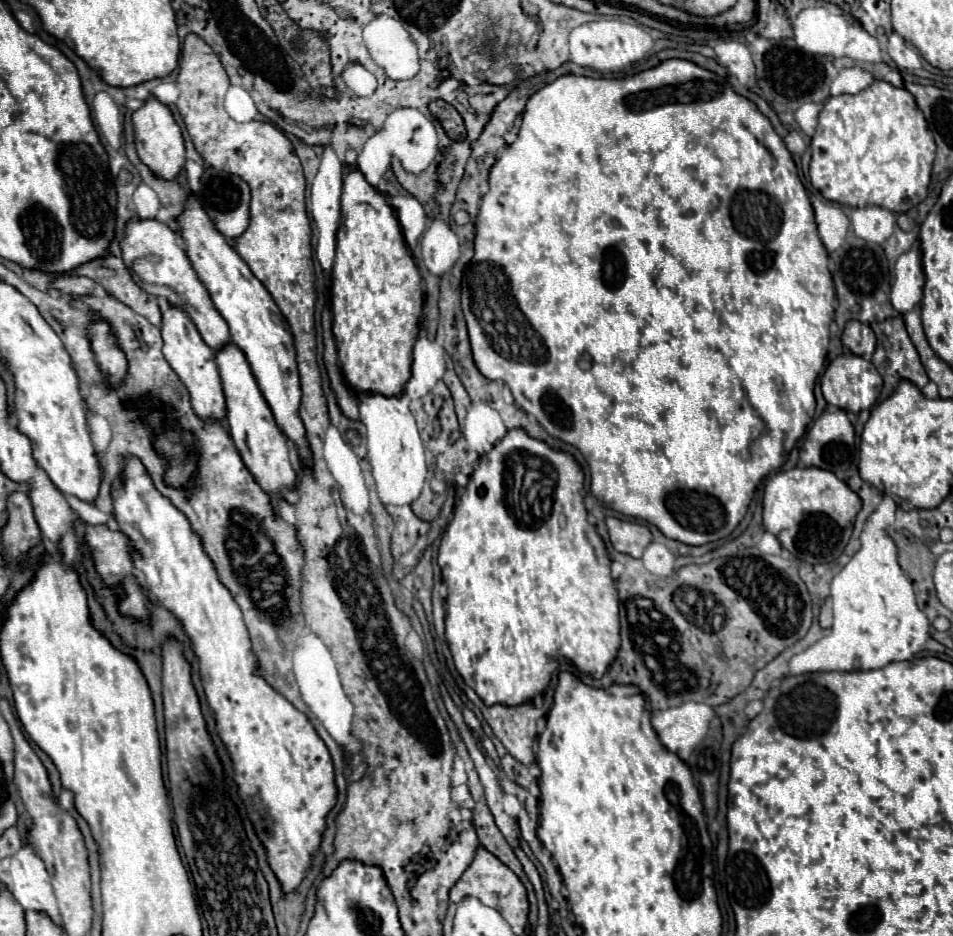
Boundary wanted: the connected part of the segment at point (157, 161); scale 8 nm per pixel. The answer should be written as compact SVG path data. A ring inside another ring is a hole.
M149 96L139 110L131 116L133 130L135 130L135 148L143 164L147 164L159 178L175 180L179 170L185 164L185 142L181 136L181 128L177 126L171 110L161 104L155 96Z

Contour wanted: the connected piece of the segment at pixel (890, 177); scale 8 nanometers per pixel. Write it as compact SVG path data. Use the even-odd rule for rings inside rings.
M877 80L859 94L827 98L811 152L811 184L825 200L851 208L881 206L901 214L927 198L935 142L929 122L905 88Z

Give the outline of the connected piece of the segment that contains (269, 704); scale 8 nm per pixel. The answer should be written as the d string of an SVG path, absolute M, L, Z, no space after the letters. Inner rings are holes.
M125 456L121 478L115 480L111 496L119 532L123 532L127 540L131 540L131 548L135 548L135 566L145 578L145 588L165 608L177 614L187 634L191 636L193 650L199 656L201 664L205 694L211 710L215 710L217 732L229 748L239 792L245 792L247 814L263 846L267 848L267 860L271 870L283 884L283 890L289 892L305 878L309 862L317 852L321 834L325 830L325 816L335 806L337 788L327 746L323 744L323 740L319 738L319 734L303 712L299 712L279 692L275 692L263 678L255 676L257 658L251 652L251 640L239 606L235 604L231 592L227 592L227 588L221 584L215 572L215 564L207 556L207 552L203 552L199 534L191 528L187 516L179 512L179 508L175 508L175 504L171 504L171 500L167 500L155 488L149 472L137 456Z

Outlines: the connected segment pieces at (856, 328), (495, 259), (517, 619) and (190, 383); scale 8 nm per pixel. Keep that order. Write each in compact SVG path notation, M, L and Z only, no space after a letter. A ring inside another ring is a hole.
M851 320L851 322L847 322L847 326L843 330L843 344L853 354L869 358L875 350L875 332L869 328L869 324Z
M665 60L653 70L639 72L629 78L585 78L585 76L561 76L555 82L547 84L539 92L535 92L523 112L523 124L519 128L517 140L509 144L503 152L503 156L493 164L491 174L489 174L489 192L481 198L481 208L475 224L475 256L463 270L463 282L461 282L461 308L467 320L469 328L469 340L471 340L471 350L473 350L473 360L479 368L479 372L489 378L489 380L503 380L513 396L515 402L527 412L537 418L537 422L555 438L573 444L581 450L585 460L589 462L591 468L591 484L593 484L593 496L599 500L601 506L613 508L625 516L641 518L661 530L663 536L689 544L689 546L703 546L709 542L717 542L721 538L727 538L737 524L743 520L753 492L761 478L765 478L771 470L777 470L787 454L793 450L797 440L805 434L807 424L815 416L815 380L825 368L825 356L827 356L827 346L829 346L829 326L833 322L833 304L835 304L835 288L831 282L829 268L825 268L825 260L829 264L829 254L823 248L823 242L819 240L817 228L815 228L815 216L813 216L813 206L807 198L807 192L799 180L797 166L783 144L783 140L777 136L773 130L771 122L757 110L753 102L749 102L743 96L737 96L729 82L715 72L709 72L705 68L699 68L693 62L687 60Z
M515 428L509 430L503 440L489 450L485 456L481 456L479 466L475 468L463 496L461 504L453 512L453 520L449 522L441 546L439 546L439 566L443 572L443 582L447 584L449 596L447 596L447 616L445 616L445 638L449 644L449 650L455 660L455 668L465 680L467 686L471 686L477 696L487 704L507 704L507 706L519 706L527 700L533 700L535 696L543 694L551 682L553 672L559 668L559 658L567 658L575 664L579 672L591 674L593 678L601 678L609 664L615 660L621 638L619 638L619 596L615 588L615 580L611 578L611 560L607 570L607 550L597 534L595 526L587 522L587 510L583 506L583 470L573 460L573 456L565 452L551 450L545 442L539 442L531 436L527 436L525 430ZM559 516L565 516L565 528L559 526Z
M165 308L161 332L163 332L163 342L165 342L163 346L165 360L169 362L169 366L175 370L179 380L189 390L191 406L195 414L201 420L221 420L225 416L225 396L221 388L219 370L213 358L213 350L207 348L207 344L203 344L203 338L199 336L199 330L195 328L195 324L179 308Z

